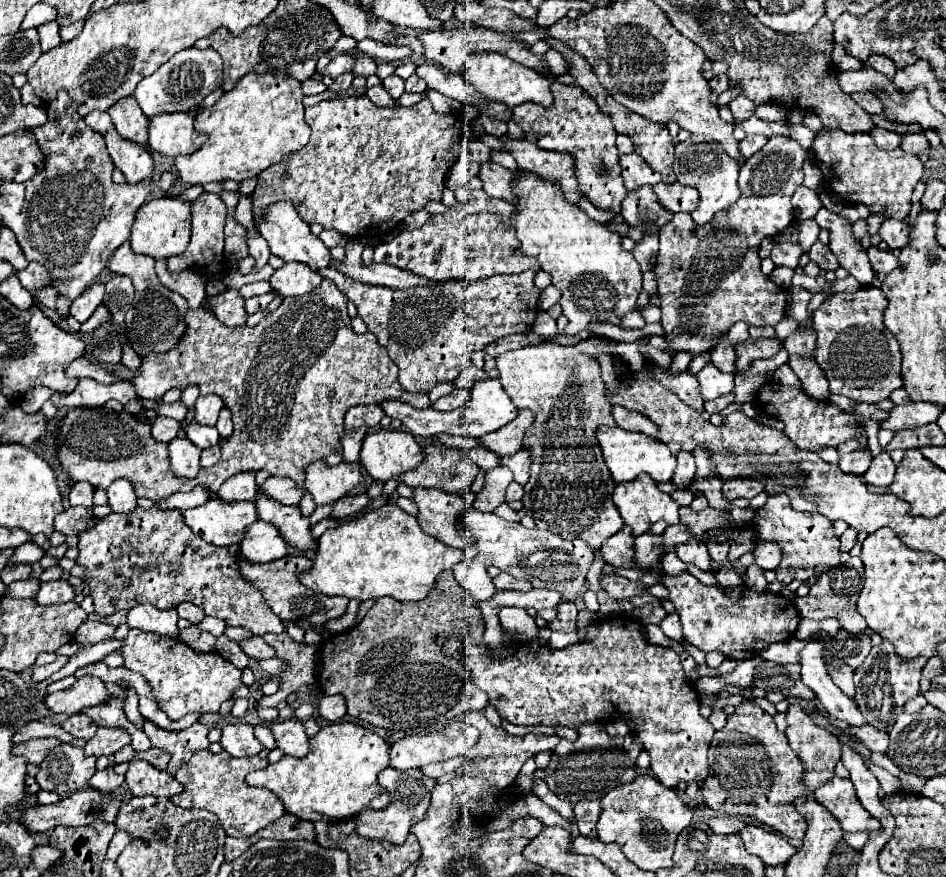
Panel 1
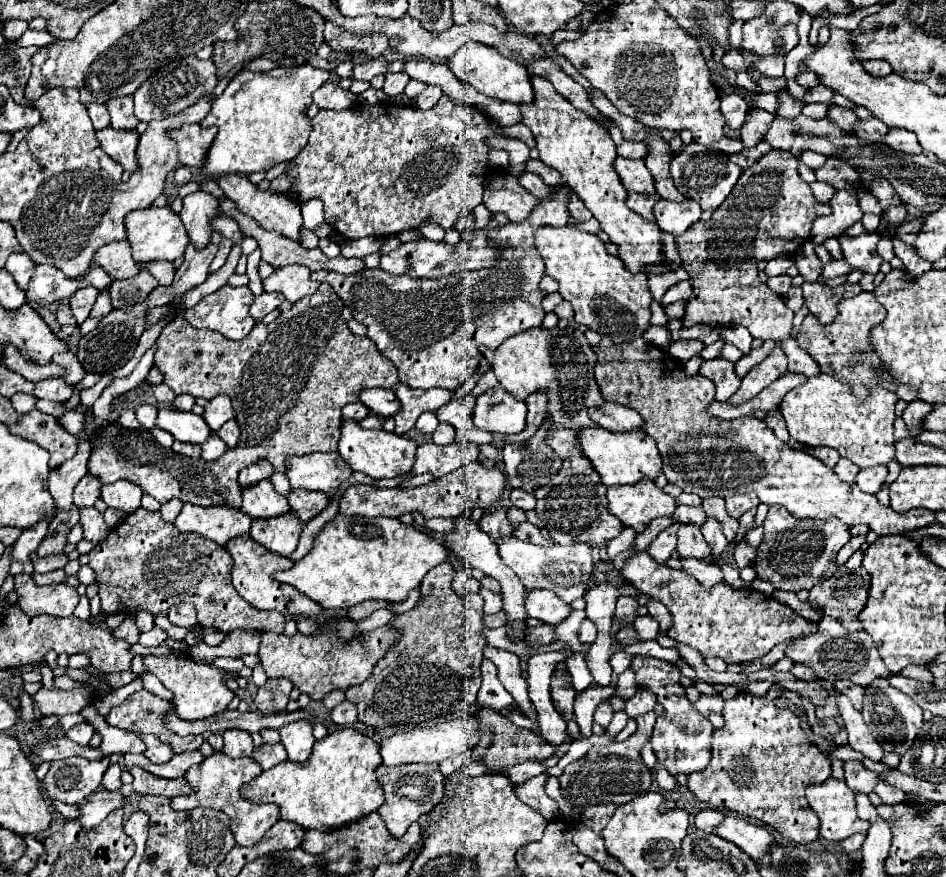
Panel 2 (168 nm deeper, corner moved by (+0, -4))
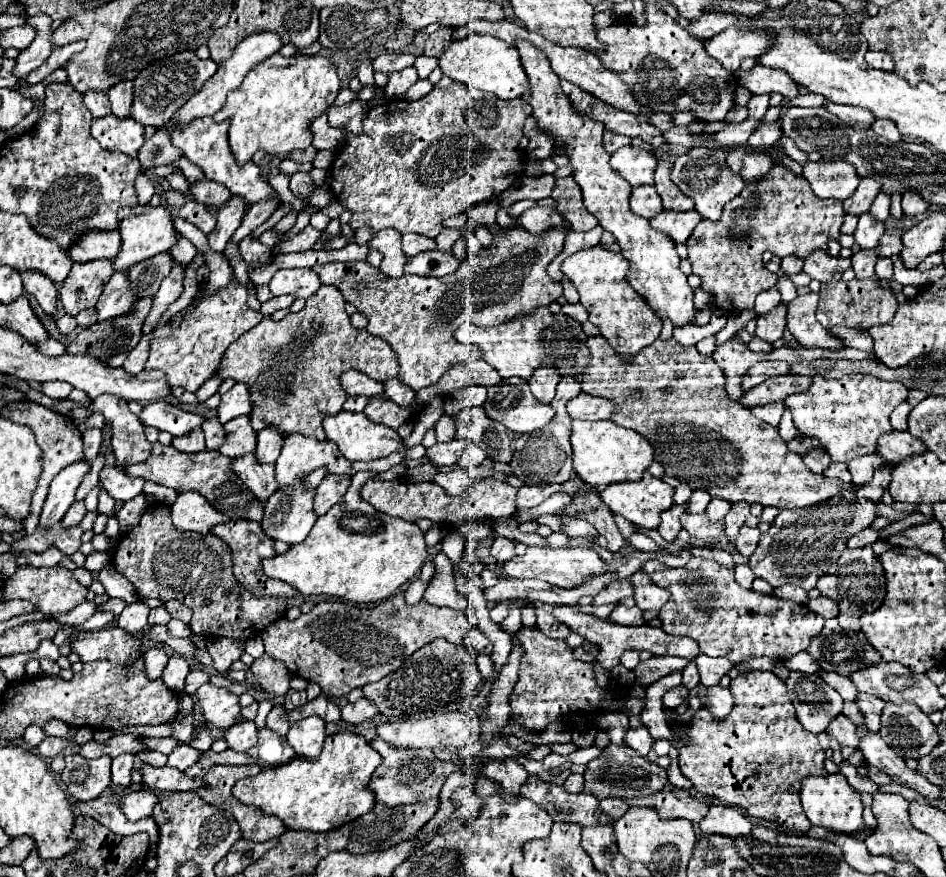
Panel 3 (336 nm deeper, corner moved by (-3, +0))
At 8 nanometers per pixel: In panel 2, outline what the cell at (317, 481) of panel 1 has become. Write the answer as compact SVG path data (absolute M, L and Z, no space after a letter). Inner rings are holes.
M309 453L287 459L287 477L291 487L323 491L327 497L333 497L351 473L351 467L343 463L339 453Z

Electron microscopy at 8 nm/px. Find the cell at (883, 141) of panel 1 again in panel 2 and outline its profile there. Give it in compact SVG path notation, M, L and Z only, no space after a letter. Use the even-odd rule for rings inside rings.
M869 119L869 121L861 121L859 125L855 125L855 135L863 141L869 141L869 143L879 143L883 141L883 135L887 135L887 127L879 121L879 119Z

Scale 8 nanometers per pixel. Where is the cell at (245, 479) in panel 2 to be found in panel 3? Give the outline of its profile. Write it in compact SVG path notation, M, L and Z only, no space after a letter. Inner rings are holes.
M266 427L266 429L258 431L258 447L256 447L258 461L274 463L280 455L282 441L284 441L284 435L276 427Z

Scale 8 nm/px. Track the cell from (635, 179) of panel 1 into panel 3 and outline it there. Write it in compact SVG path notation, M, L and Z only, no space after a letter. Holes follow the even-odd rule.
M628 145L618 149L612 155L610 165L632 187L640 187L640 185L654 185L654 171L656 171L658 159L646 149Z

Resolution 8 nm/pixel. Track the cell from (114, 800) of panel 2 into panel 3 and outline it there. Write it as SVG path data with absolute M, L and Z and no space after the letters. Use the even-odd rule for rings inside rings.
M142 789L142 791L134 791L124 795L124 803L122 803L122 811L128 815L130 821L140 821L146 817L152 817L152 809L154 803L158 803L158 795L154 791Z

